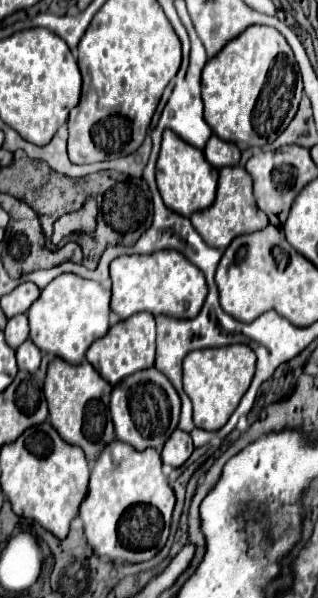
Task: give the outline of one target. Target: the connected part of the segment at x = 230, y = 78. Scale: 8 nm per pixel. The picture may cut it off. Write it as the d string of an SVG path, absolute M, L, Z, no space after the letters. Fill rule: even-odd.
M250 26L210 58L202 70L204 118L226 142L264 146L290 124L302 98L302 78L286 38L270 26Z

